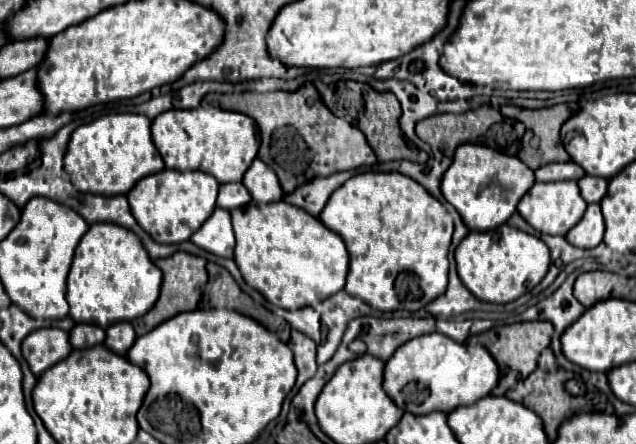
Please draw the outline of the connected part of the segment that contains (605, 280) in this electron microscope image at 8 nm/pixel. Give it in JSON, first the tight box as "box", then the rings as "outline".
{"box":[575,272,611,308],"outline":[[[585,272],[579,274],[575,280],[575,298],[585,306],[591,308],[595,302],[611,298],[611,278],[609,272]]]}

